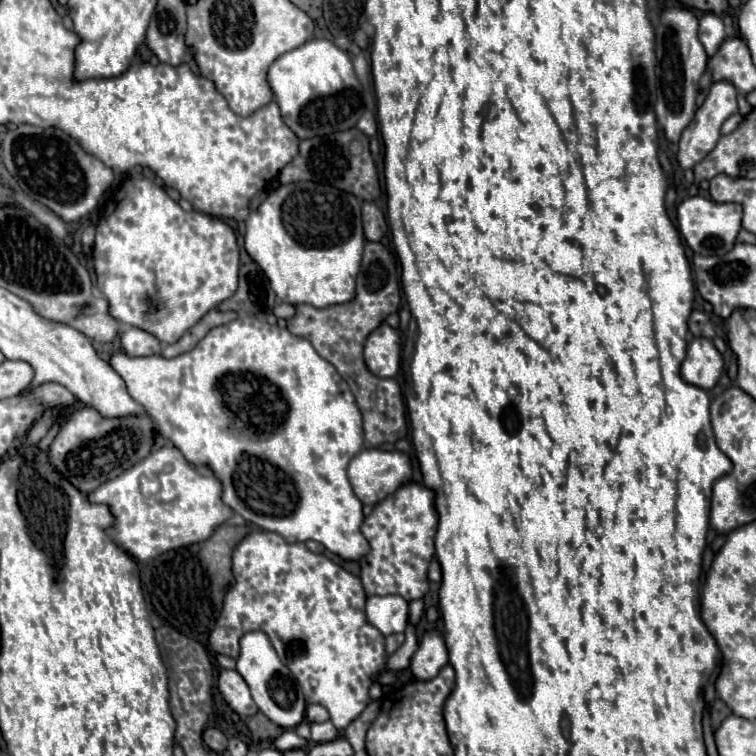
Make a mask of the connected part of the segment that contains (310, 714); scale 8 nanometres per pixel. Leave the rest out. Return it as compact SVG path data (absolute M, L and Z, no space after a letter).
M321 704L307 706L307 714L305 716L307 716L309 722L327 722L329 720L329 712Z

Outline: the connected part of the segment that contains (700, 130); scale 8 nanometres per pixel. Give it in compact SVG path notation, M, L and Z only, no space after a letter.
M715 82L711 84L709 96L703 102L703 106L695 112L695 118L691 120L691 124L685 128L685 132L681 134L679 140L679 150L677 150L677 162L683 170L693 168L697 162L701 162L717 144L719 136L721 136L721 126L723 122L737 112L737 90L729 84L729 82Z

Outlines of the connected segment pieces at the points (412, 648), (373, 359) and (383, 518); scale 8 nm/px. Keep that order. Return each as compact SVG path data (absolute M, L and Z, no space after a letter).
M408 619L405 630L405 642L403 645L388 658L386 667L389 671L402 671L409 666L412 655L418 648L415 626Z
M381 324L365 342L365 364L379 378L393 378L401 364L401 340L389 326Z
M405 482L393 494L373 508L373 514L363 520L361 532L369 542L369 554L359 558L361 582L367 594L399 594L407 602L423 598L429 590L427 568L435 554L435 534L437 534L437 508L435 490Z

